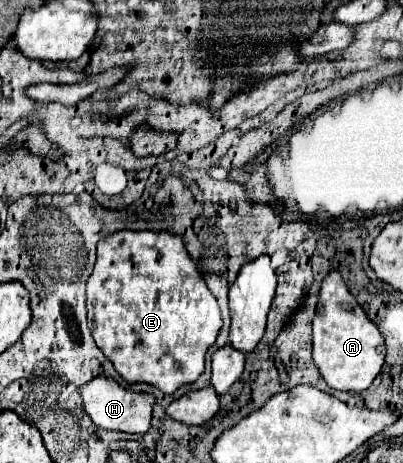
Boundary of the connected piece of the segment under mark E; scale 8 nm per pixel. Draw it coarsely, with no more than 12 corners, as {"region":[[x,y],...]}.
{"region":[[121,230],[87,280],[97,346],[173,394],[221,330],[183,240]]}

